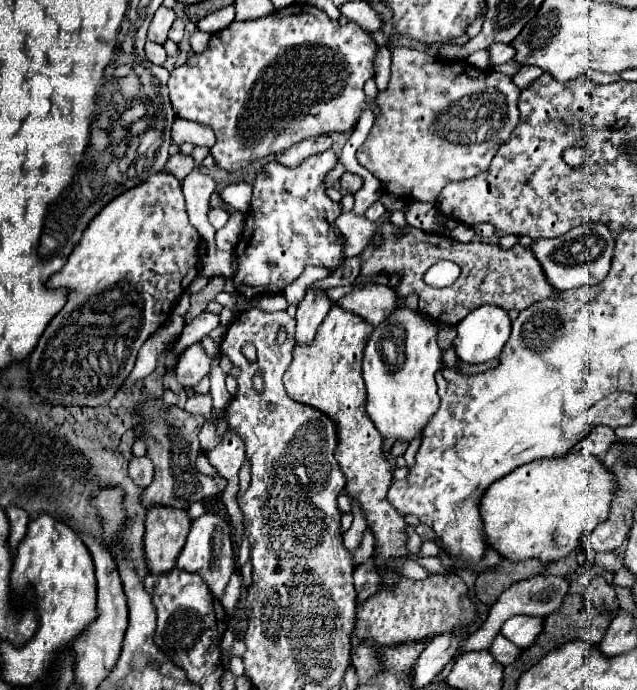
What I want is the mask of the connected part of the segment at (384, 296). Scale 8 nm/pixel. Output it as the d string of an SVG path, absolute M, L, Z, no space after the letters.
M383 284L355 288L351 294L341 298L337 304L365 318L373 326L381 326L387 320L387 316L391 316L399 306L397 294L389 286L383 286Z

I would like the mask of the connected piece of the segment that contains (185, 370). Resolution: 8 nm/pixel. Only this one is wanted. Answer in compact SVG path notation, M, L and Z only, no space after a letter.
M197 342L179 356L175 374L183 388L195 388L209 374L209 368L211 368L211 360Z

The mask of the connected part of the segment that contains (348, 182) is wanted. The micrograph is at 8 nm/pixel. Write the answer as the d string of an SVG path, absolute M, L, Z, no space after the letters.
M345 172L345 174L341 176L341 190L349 192L349 194L355 194L355 192L361 188L361 184L363 184L363 180L361 180L359 176L355 176L355 174Z

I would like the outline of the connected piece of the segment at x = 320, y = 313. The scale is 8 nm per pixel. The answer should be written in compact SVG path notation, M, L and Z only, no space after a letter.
M307 290L305 298L297 306L297 344L309 344L309 340L313 340L331 306L333 302L327 298L325 290Z

